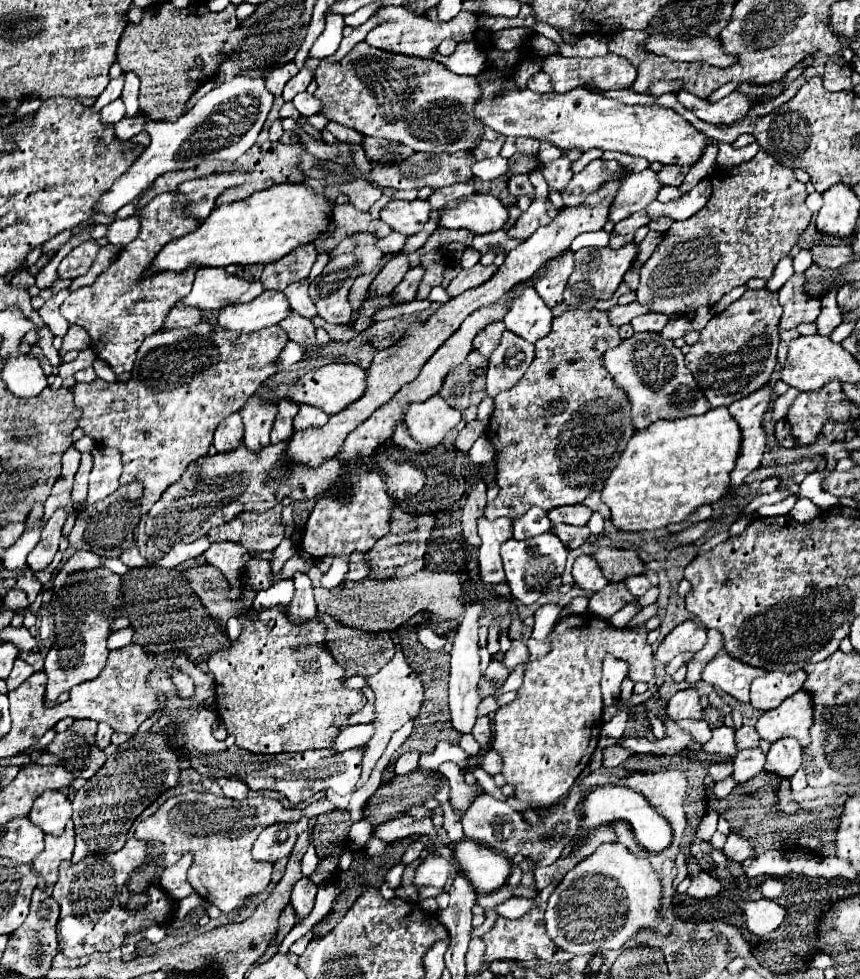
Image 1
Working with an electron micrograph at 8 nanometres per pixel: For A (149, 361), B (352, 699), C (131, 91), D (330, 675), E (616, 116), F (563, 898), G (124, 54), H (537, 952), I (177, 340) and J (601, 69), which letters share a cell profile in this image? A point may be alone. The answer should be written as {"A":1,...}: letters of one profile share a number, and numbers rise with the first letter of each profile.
{"A":1,"B":2,"C":3,"D":2,"E":4,"F":5,"G":6,"H":7,"I":1,"J":8}

